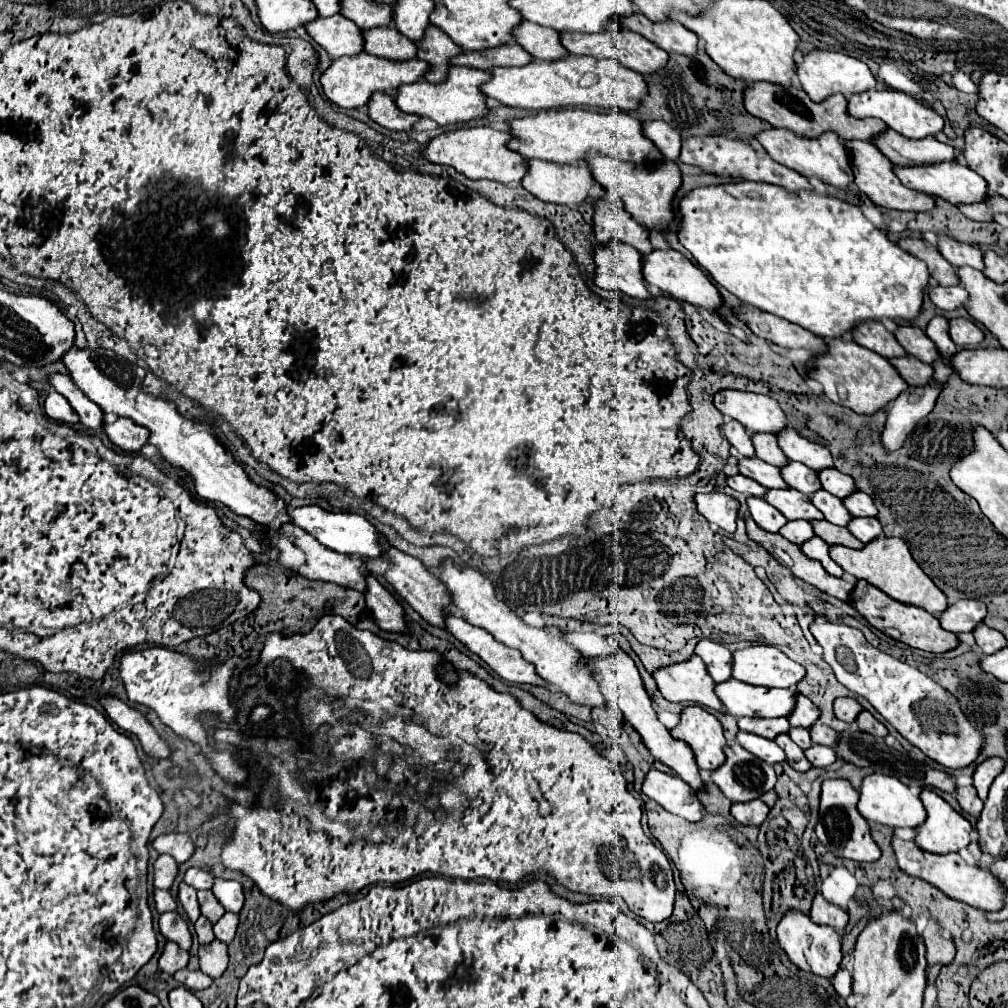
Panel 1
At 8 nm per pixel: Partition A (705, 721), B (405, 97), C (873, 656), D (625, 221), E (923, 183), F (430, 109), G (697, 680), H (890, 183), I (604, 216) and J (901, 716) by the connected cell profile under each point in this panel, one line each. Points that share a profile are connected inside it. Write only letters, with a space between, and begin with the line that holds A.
A
B F
C J
D I
E
G
H

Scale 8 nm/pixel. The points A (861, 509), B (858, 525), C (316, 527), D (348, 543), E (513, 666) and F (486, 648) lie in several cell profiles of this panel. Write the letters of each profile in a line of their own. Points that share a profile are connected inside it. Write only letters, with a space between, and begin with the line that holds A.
A
B
C D
E F

